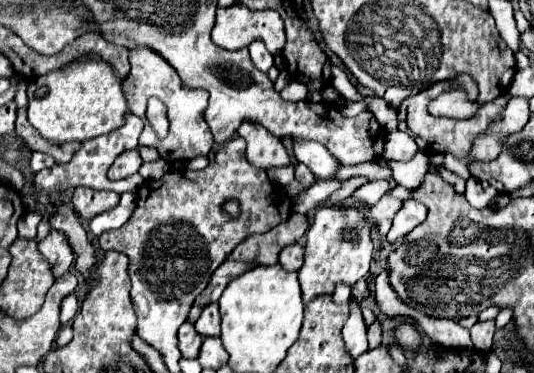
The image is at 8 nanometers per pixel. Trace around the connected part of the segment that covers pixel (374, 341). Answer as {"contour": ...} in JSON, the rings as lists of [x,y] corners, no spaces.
{"contour":[[[375,318],[375,322],[369,326],[368,331],[368,350],[373,350],[381,344],[381,320]]]}

